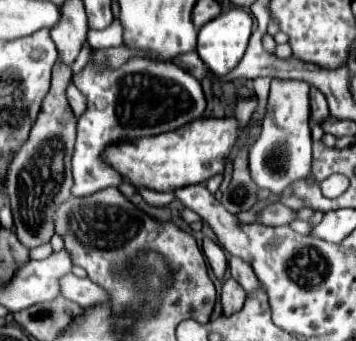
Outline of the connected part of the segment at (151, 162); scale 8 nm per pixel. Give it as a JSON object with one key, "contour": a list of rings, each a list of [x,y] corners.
{"contour":[[[200,118],[184,130],[172,134],[158,134],[156,138],[138,138],[136,142],[124,142],[124,146],[108,148],[108,162],[120,168],[124,178],[134,186],[148,186],[156,192],[172,192],[190,184],[202,184],[216,174],[224,174],[226,160],[238,140],[236,118]]]}

